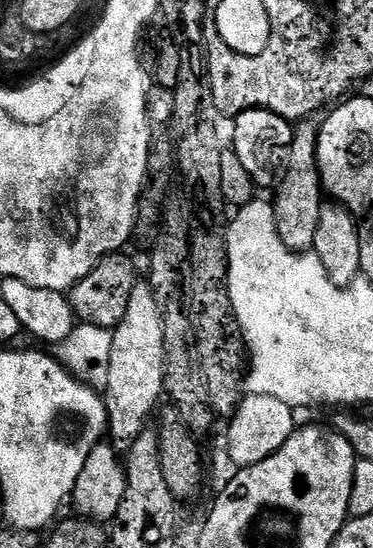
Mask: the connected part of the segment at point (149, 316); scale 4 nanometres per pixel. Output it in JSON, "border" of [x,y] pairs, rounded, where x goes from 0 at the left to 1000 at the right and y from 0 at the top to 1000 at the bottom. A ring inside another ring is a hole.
{"border":[[[362,518],[343,547],[343,569],[332,569],[332,584],[303,600],[290,701],[279,710],[290,792],[308,799],[308,808],[359,808],[394,783],[402,752],[421,737],[424,724],[432,728],[440,719],[442,648],[440,591],[418,540],[399,520]]]}

